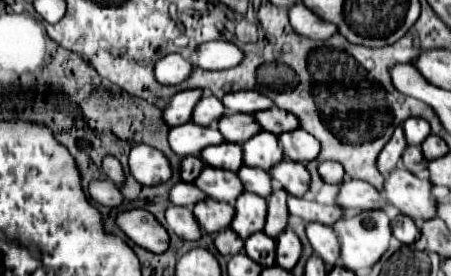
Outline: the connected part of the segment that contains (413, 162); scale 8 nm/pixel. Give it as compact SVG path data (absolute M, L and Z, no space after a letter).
M408 146L406 152L404 152L404 156L402 156L402 162L404 162L404 166L406 166L410 172L414 172L414 170L424 162L422 150L420 150L418 146Z

